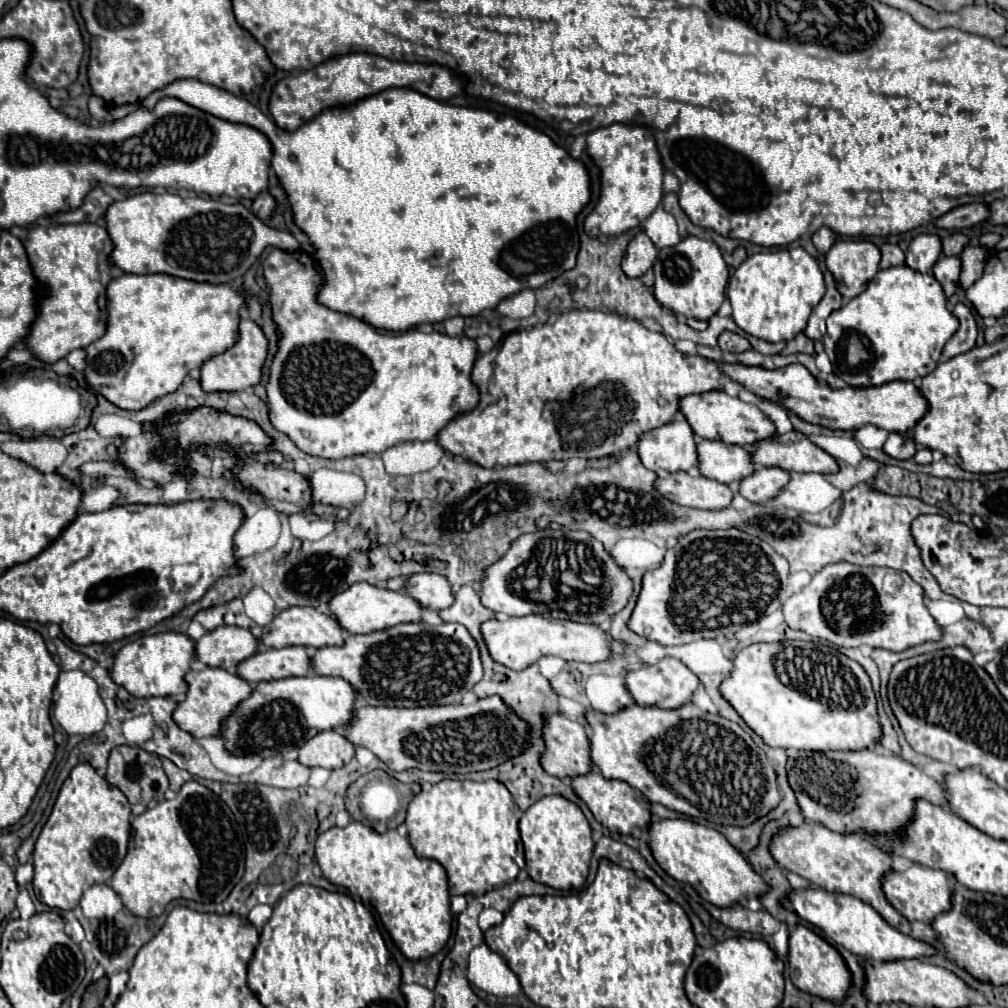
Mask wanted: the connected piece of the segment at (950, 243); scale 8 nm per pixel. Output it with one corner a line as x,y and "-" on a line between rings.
961,232
949,234
947,238
943,238
943,254
945,256
959,256
967,244
969,244
969,238
965,234
961,234

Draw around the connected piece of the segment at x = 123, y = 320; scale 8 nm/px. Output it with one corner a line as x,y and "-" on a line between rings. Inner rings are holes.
123,274
107,286
107,332
87,346
85,378
115,406
143,410
153,400
175,392
193,368
237,344
237,322
245,306
245,292
231,284
213,286
211,282
189,282
169,274

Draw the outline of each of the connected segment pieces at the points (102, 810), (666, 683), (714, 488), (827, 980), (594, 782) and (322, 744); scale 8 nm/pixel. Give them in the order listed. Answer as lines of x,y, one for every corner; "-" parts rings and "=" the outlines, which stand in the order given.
77,764
63,782
53,812
33,850
33,890
49,908
73,910
81,894
93,884
105,884
127,854
131,834
131,804
125,794
95,772
91,764
=
663,658
653,666
629,670
625,678
627,678
627,688
639,706
657,706
663,710
675,710
677,706
691,702
693,692
701,686
699,678
677,658
=
675,472
667,476
659,476
655,488
671,502
689,508
723,510
733,500
733,492
729,490
727,484
691,472
=
805,926
791,928
789,968
791,968
791,982
799,990
817,994
817,998
829,998
829,1002
845,1002
845,998
851,992
851,972
843,956
811,928
=
593,770
585,776
573,778
573,790
585,800
589,810
593,812
595,820
601,822
605,828
611,832
619,834
633,834
633,830
647,830
651,824
651,810
649,810
649,800
645,800
641,794
637,794
627,782
621,780
605,780
601,772
=
335,730
319,732
299,750
299,762
309,768
313,766
321,766
329,770
341,768
349,764
353,756
355,756
355,746

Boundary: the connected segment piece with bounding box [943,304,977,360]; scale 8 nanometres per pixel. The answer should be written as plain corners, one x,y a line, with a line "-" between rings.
957,304
953,310
955,318
959,320
959,330
953,334
953,338
943,348
943,358
953,358
957,354
963,354
975,346
977,340
977,324
973,320
971,310
965,304

